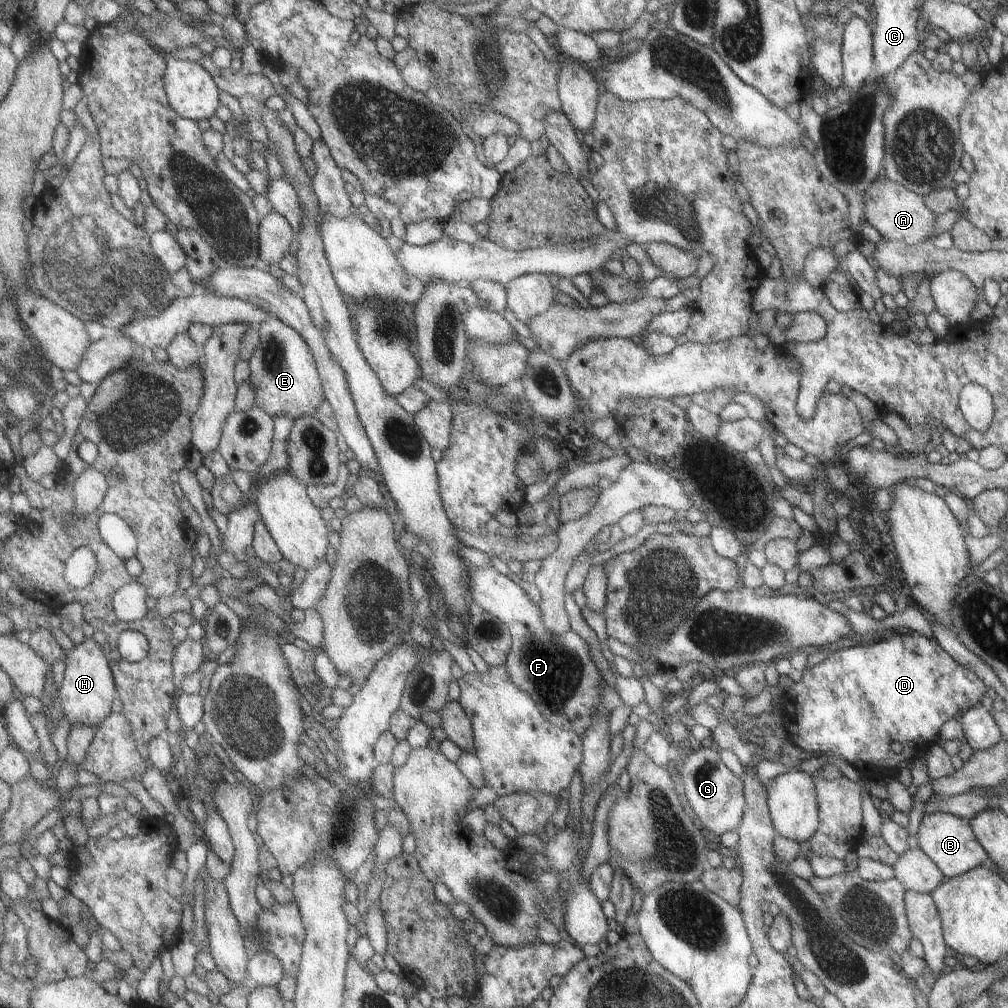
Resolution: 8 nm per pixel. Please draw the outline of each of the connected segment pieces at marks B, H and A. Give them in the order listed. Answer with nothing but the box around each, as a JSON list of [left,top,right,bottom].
[[910,813,988,879],[58,637,119,728],[861,175,935,245]]

